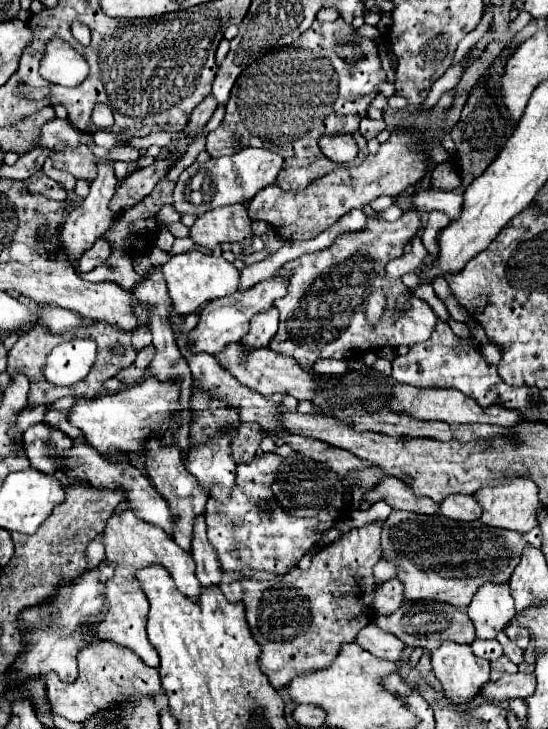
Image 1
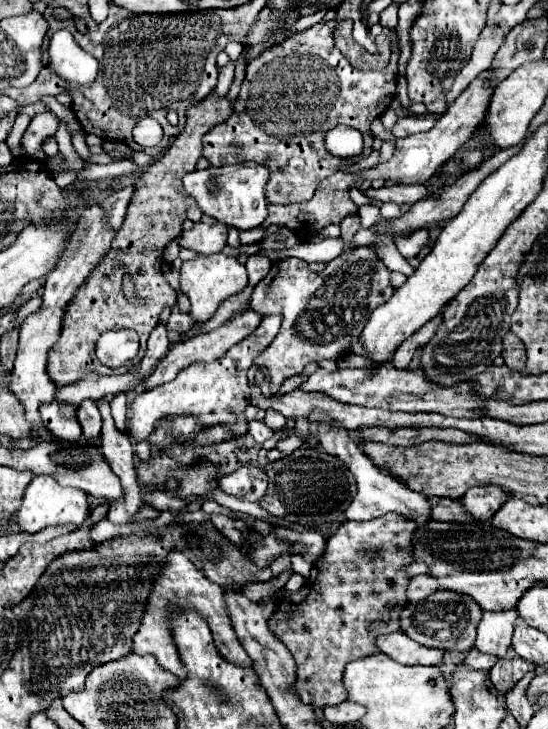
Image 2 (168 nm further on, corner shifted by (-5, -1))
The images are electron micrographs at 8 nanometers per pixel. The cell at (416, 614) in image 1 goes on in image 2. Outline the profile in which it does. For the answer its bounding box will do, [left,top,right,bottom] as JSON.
[399,591,481,651]

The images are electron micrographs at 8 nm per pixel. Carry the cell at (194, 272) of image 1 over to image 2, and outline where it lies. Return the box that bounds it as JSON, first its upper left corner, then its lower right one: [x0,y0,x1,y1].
[179,253,247,323]

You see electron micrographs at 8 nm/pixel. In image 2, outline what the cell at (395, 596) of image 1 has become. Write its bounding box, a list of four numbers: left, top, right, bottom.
[407,575,435,603]

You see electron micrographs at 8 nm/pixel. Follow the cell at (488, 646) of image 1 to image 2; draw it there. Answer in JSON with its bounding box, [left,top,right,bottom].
[467,649,499,671]

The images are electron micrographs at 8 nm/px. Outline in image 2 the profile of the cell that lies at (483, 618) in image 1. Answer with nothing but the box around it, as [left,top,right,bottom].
[475,609,517,657]

